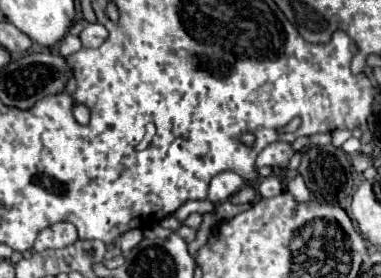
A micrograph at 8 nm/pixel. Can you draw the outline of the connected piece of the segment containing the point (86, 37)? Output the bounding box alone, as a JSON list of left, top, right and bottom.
[79,23,109,47]

